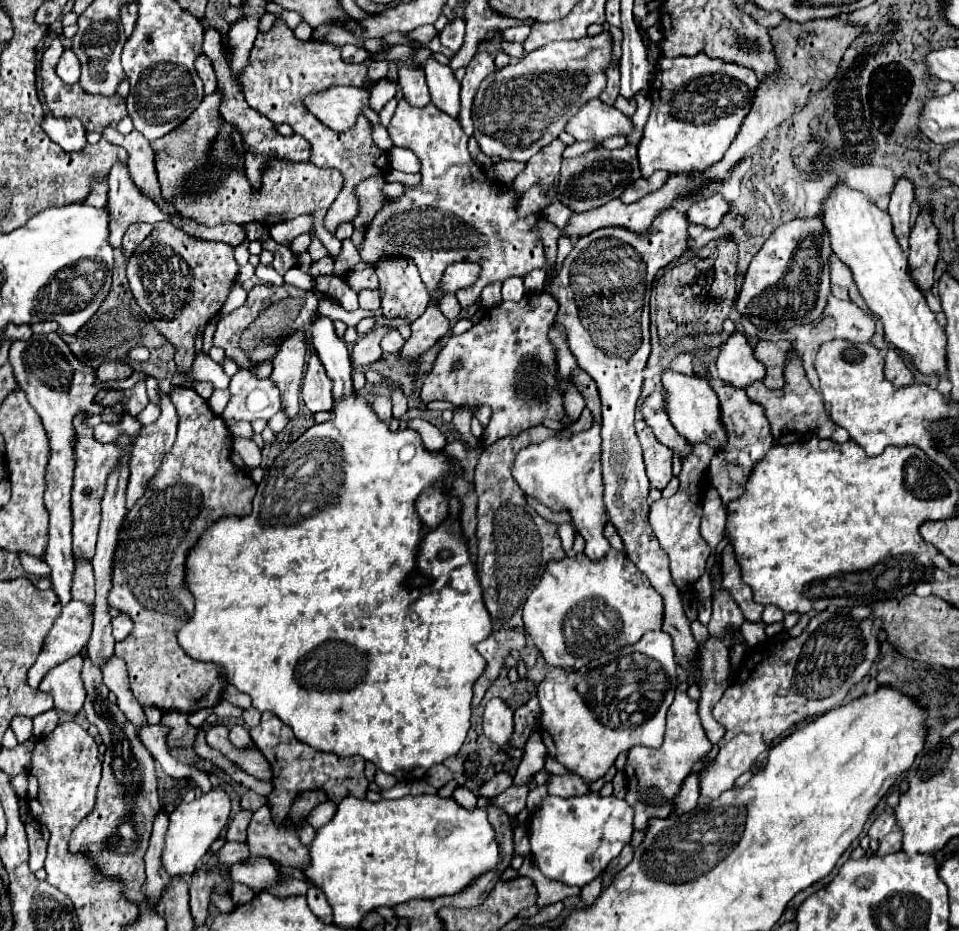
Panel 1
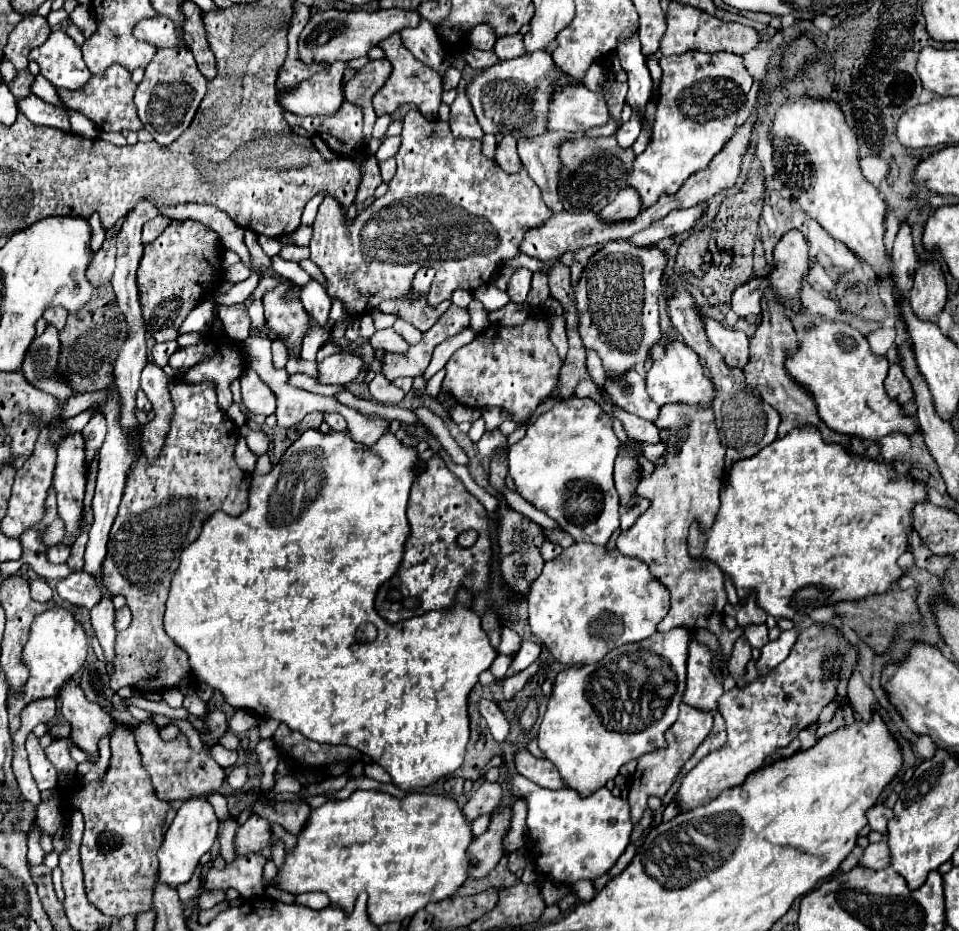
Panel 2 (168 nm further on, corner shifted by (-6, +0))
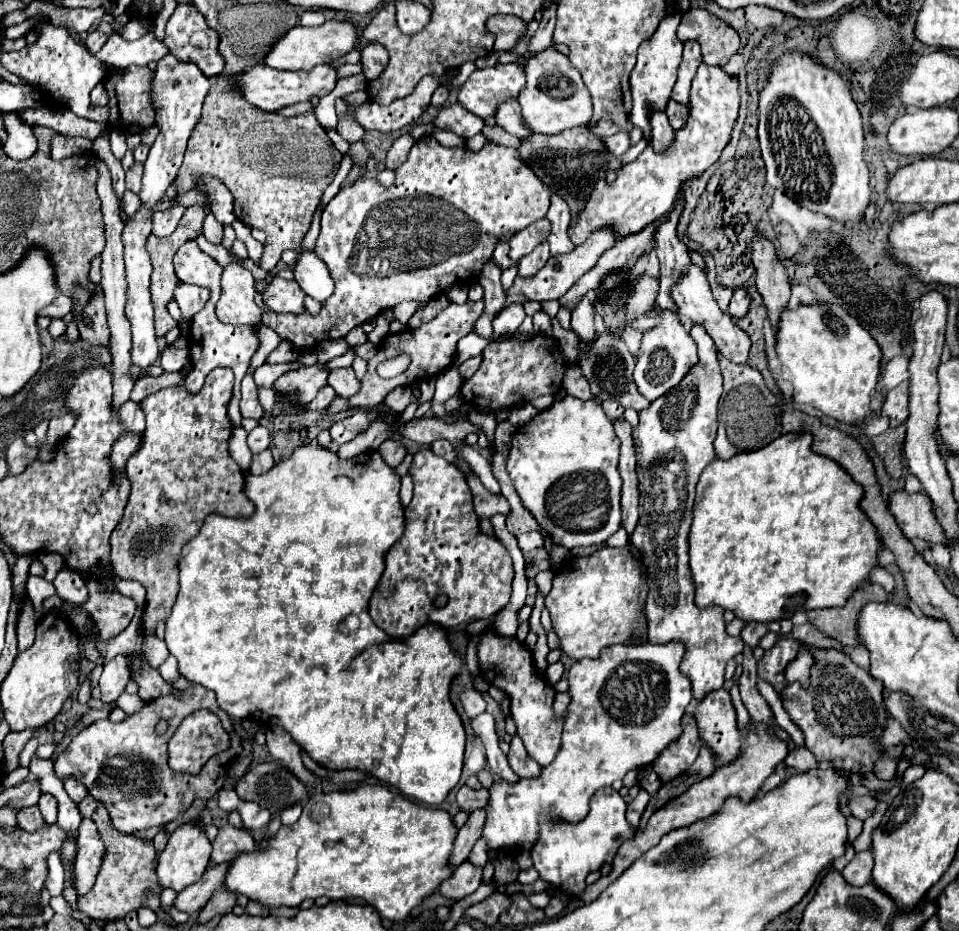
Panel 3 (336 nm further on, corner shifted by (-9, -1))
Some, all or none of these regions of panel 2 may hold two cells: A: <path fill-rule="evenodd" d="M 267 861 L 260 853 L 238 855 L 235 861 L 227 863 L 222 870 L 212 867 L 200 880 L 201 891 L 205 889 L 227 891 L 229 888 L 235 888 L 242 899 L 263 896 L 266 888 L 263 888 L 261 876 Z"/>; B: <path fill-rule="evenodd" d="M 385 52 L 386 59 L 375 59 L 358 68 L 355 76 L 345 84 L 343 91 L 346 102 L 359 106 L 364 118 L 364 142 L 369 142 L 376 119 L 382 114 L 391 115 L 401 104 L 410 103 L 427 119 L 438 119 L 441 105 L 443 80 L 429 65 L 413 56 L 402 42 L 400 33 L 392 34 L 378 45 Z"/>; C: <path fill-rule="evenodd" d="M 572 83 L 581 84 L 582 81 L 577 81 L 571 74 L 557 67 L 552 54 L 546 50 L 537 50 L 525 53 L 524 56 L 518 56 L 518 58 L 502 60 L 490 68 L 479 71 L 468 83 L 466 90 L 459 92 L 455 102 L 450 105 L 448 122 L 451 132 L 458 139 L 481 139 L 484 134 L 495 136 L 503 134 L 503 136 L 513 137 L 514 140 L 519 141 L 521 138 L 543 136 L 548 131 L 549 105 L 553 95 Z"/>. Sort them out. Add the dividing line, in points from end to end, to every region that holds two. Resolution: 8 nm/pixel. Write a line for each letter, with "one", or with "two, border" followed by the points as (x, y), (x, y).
A: one
B: two, border (386, 58), (391, 65), (390, 74), (371, 99), (371, 105), (378, 116)
C: two, border (466, 90), (472, 112), (484, 133)

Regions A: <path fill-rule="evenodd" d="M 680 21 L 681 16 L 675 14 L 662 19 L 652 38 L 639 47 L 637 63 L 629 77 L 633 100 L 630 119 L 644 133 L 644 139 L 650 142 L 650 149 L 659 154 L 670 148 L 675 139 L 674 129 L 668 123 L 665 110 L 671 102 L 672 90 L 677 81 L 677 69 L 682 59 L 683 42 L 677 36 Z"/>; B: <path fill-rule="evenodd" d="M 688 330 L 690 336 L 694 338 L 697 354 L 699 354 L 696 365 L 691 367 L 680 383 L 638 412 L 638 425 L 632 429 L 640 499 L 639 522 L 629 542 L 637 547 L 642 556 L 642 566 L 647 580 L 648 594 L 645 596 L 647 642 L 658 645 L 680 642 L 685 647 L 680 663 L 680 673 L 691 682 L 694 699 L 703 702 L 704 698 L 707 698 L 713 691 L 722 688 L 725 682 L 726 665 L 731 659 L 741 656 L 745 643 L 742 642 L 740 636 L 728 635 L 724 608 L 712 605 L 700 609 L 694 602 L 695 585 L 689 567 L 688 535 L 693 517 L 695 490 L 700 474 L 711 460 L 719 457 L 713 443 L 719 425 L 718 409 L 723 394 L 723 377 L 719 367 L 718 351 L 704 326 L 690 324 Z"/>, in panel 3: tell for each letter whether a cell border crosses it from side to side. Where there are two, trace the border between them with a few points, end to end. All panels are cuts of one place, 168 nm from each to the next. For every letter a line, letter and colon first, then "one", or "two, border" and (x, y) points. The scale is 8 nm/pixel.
A: two, border (664, 112), (656, 111), (650, 117), (650, 142)
B: one

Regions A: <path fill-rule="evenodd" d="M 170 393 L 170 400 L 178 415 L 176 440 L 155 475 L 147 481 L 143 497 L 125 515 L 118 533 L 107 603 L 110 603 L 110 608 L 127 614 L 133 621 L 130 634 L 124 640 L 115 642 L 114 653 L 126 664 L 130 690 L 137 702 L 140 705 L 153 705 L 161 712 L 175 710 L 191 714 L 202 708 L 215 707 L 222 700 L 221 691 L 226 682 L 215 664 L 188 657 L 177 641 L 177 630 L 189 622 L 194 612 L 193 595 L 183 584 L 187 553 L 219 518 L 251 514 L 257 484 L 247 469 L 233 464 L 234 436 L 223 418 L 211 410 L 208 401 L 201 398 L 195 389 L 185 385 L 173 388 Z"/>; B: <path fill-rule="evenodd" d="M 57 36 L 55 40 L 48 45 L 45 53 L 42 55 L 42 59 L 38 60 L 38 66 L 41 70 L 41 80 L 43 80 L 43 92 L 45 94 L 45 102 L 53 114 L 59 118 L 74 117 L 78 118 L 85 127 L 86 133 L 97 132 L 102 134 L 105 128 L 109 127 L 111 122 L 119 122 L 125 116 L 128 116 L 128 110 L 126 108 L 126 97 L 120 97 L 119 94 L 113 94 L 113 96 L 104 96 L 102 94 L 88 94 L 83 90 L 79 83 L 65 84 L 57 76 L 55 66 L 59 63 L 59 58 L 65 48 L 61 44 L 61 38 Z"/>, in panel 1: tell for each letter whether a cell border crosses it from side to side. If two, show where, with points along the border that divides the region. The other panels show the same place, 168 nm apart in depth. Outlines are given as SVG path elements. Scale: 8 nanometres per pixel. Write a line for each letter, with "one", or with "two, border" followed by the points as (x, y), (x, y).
A: one
B: one

